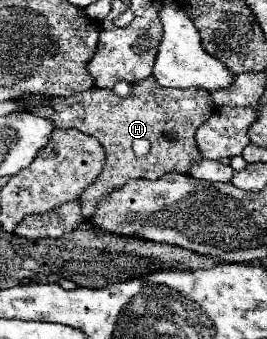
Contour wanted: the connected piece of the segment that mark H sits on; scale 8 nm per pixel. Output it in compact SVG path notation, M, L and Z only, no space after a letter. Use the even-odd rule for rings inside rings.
M148 77L144 81L132 83L132 93L122 99L110 89L92 87L84 93L76 93L68 99L54 97L22 97L22 101L42 101L48 99L50 105L38 105L30 109L42 117L50 117L56 129L74 127L84 135L96 137L106 153L106 165L98 179L84 189L82 213L86 219L94 213L94 203L102 201L104 195L122 187L130 179L158 179L166 173L186 173L188 165L202 159L194 145L194 133L210 113L212 97L200 89L168 89ZM164 133L176 133L176 139L166 139Z

